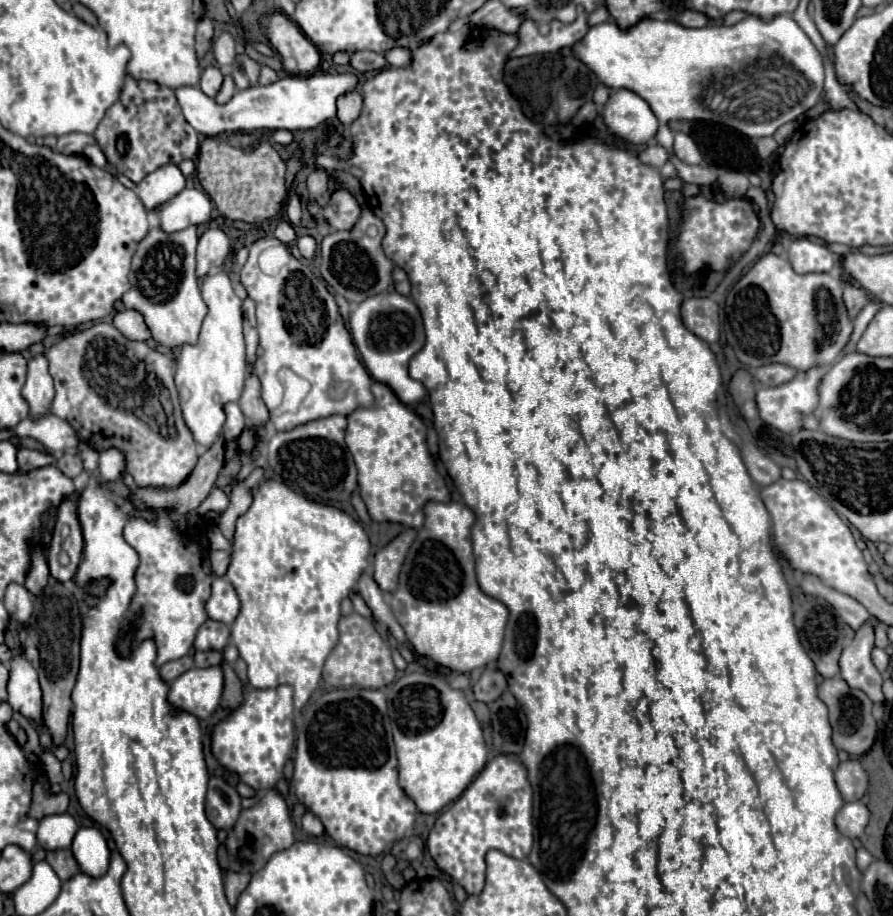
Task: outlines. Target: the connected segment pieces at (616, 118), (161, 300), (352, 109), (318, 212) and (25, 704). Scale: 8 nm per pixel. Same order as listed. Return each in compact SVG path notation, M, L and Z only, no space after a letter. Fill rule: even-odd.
M619 89L609 95L609 101L603 107L603 123L609 133L633 145L649 143L659 127L649 105L627 89Z
M187 227L179 233L151 229L139 243L131 263L131 289L123 295L127 309L137 309L151 331L151 337L169 349L185 343L197 343L201 321L207 315L207 305L201 299L199 279L195 277L197 227Z
M347 93L343 97L339 97L337 101L337 119L349 127L361 113L363 109L363 99L359 93Z
M343 189L335 193L335 203L333 203L333 199L329 199L327 207L319 207L319 205L315 205L315 207L317 209L311 209L309 213L317 219L329 221L329 225L333 229L349 229L349 227L353 227L353 223L357 223L359 215L361 215L361 207L355 201L355 197L345 193Z
M15 655L9 665L9 703L15 711L19 711L23 717L37 723L39 731L45 731L45 725L41 723L41 711L43 711L43 699L41 699L41 687L37 679L37 671L33 665L23 657Z

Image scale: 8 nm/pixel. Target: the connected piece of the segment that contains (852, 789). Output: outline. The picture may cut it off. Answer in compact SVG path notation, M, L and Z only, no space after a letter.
M847 759L835 771L835 783L845 801L859 801L867 791L867 773L859 761Z

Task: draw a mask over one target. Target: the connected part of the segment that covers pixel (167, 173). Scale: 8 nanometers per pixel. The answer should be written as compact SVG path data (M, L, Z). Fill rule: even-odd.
M175 163L161 165L157 171L149 173L139 185L137 195L143 205L153 211L157 205L171 201L179 191L185 189L185 177Z

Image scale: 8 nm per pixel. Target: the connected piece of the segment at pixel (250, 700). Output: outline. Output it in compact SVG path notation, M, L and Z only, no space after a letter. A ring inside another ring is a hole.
M281 685L275 689L249 689L245 703L235 709L225 721L213 729L213 755L229 771L239 773L239 777L257 791L265 791L277 785L283 777L283 767L295 743L293 729L293 689Z

